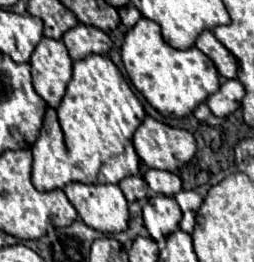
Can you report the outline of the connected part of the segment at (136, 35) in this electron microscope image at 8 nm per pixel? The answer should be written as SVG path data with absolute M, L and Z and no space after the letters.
M141 18L127 32L121 48L121 58L133 86L165 118L183 118L193 114L193 110L221 86L221 78L215 64L199 48L171 48L169 44L165 44L159 24L147 18Z

